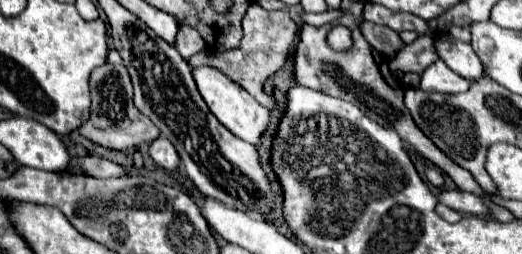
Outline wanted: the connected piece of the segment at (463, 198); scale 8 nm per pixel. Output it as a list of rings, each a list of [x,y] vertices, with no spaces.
[[[446,189],[446,191],[442,191],[438,201],[448,205],[448,207],[452,207],[452,209],[456,209],[456,211],[468,213],[468,215],[488,215],[490,213],[476,195],[460,191],[460,189]]]

